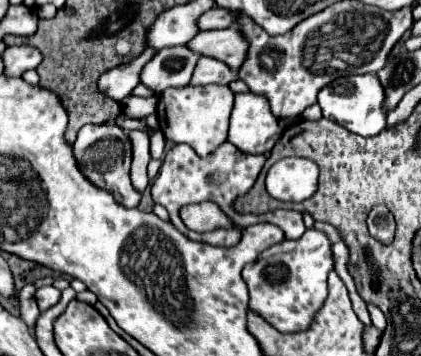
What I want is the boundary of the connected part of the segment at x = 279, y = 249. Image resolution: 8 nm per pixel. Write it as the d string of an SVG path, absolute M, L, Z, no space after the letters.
M311 228L299 240L283 240L261 256L243 268L243 280L249 286L249 308L281 332L307 330L327 298L327 274L333 270L331 240Z

